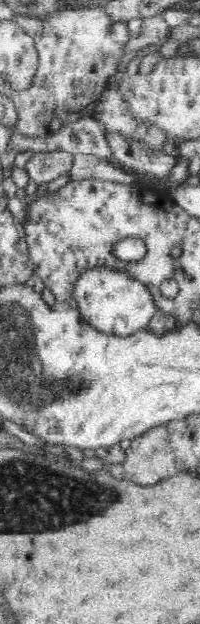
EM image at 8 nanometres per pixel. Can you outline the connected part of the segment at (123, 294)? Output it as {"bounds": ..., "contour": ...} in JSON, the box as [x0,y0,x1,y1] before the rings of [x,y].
{"bounds":[74,267,159,335],"contour":[[[96,267],[80,276],[74,284],[74,299],[82,317],[96,329],[104,333],[129,335],[140,329],[146,329],[152,317],[159,310],[152,293],[140,282],[122,270]]]}

